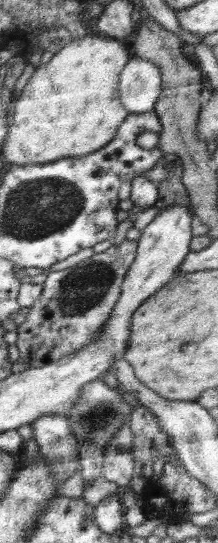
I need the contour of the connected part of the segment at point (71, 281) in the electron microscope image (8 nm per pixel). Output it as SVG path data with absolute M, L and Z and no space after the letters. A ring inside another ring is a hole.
M126 238L125 241L112 246L101 253L78 263L74 267L49 273L44 285L42 298L30 307L27 321L21 325L19 340L16 343L21 352L21 362L30 365L31 369L41 368L45 365L56 363L64 358L76 354L92 345L100 334L104 333L107 324L114 314L116 305L123 295L124 281L128 272L136 262L139 255L139 242Z

